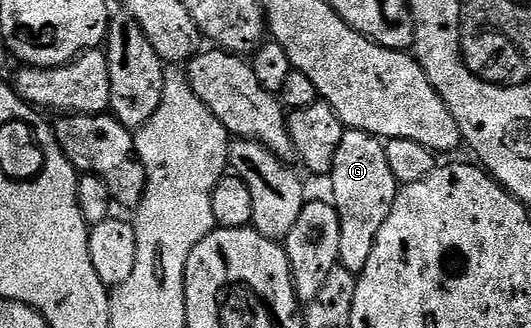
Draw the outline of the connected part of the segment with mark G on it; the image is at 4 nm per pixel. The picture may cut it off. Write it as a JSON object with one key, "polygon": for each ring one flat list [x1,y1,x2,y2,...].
{"polygon":[[344,129,341,144,337,144,337,156,333,156,329,181,329,198,341,222,338,265,357,276,365,268,365,263,373,252,377,232,381,232,381,224,385,224,385,216,389,216,401,189,389,168,389,160,385,157,384,139,374,138,369,132]]}

